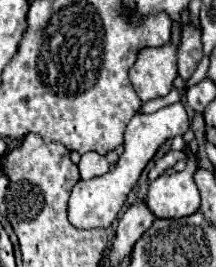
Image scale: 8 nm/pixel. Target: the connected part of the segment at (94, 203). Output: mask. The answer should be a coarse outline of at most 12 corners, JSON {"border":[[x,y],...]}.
{"border":[[172,103],[134,115],[116,167],[78,181],[74,227],[110,227],[160,145],[188,131]]}

